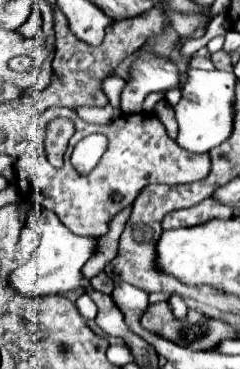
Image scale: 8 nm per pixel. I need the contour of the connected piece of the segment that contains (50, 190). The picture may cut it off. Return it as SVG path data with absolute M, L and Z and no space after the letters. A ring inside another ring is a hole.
M49 108L42 114L42 122L48 124L52 119L61 117L73 120L75 124L75 136L71 138L64 156L63 168L43 166L37 168L35 174L29 174L29 182L37 188L37 192L43 196L43 206L57 214L57 218L77 236L103 236L109 232L109 222L117 212L131 206L137 194L147 184L187 184L203 180L209 170L211 162L207 154L193 154L183 148L179 148L177 142L173 142L167 136L167 130L163 122L151 114L121 114L109 124L91 124L81 120L75 110L67 108ZM99 132L109 138L109 148L103 154L101 162L89 172L79 174L71 162L71 150L73 146L87 134Z

